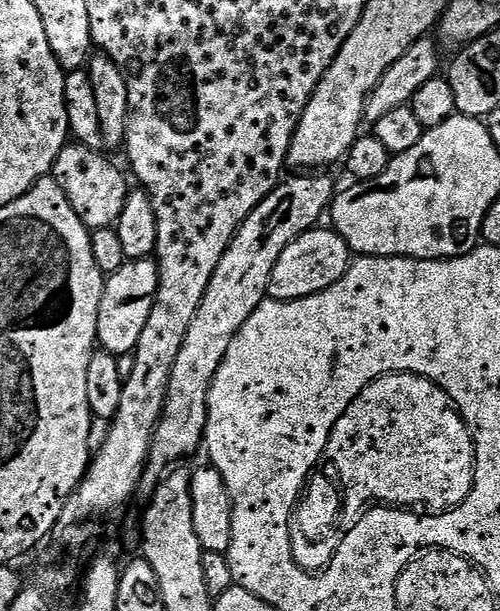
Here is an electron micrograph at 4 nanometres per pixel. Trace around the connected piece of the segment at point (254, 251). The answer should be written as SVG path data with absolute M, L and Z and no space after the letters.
M295 174L292 180L284 179L275 185L259 205L247 215L245 222L235 232L234 238L229 242L221 262L217 262L217 270L213 270L213 278L209 278L209 286L205 290L205 298L201 298L201 306L197 306L197 314L193 314L193 322L189 322L189 334L185 334L185 342L181 342L181 350L177 360L173 362L171 377L167 383L167 397L163 406L163 413L159 425L155 427L155 436L151 440L151 453L147 458L147 467L143 470L141 481L142 491L150 494L154 492L160 480L176 467L178 460L191 456L200 451L204 443L203 431L207 425L207 399L213 378L229 350L235 335L241 330L245 322L268 299L267 287L269 278L273 274L273 266L277 266L277 258L302 232L310 232L312 228L324 219L325 213L330 209L331 201L337 195L337 187L327 174Z

